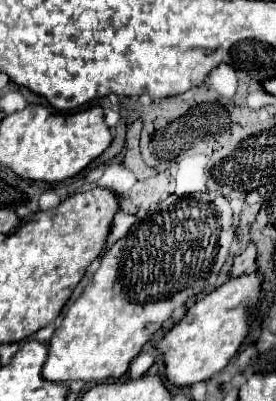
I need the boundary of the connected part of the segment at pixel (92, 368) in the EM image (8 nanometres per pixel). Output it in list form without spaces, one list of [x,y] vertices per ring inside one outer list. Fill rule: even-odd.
[[[205,192],[169,196],[149,208],[149,212],[139,218],[109,252],[101,256],[101,266],[93,274],[91,284],[87,284],[83,294],[67,306],[65,320],[51,336],[49,354],[41,370],[43,378],[49,382],[105,382],[109,378],[117,380],[125,376],[131,360],[141,352],[143,344],[151,340],[151,334],[171,318],[171,312],[183,306],[191,296],[197,296],[199,290],[211,290],[215,286],[227,262],[229,246],[235,240],[231,220],[233,212],[229,200],[223,196],[211,200]]]

